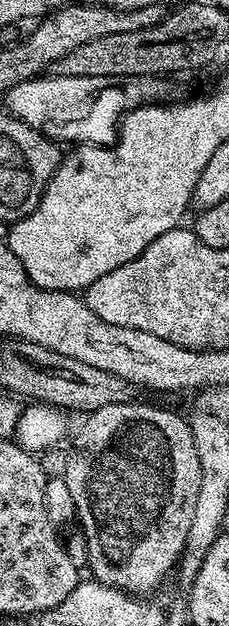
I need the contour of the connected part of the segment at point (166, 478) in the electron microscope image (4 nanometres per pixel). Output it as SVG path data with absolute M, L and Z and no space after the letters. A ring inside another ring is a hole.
M114 403L114 407L102 407L102 411L94 411L87 414L83 418L84 426L80 429L80 434L73 439L72 445L68 449L69 462L66 471L62 476L62 483L68 488L68 493L72 496L72 501L76 504L76 513L80 516L80 525L84 528L84 541L88 544L88 565L92 568L91 576L102 582L104 585L109 585L115 589L121 589L123 593L131 593L133 595L152 595L156 588L163 583L168 577L168 572L177 568L178 562L184 551L186 543L186 535L190 535L190 523L194 523L194 507L198 507L198 487L202 483L202 463L198 463L198 447L194 447L194 435L192 434L191 424L187 420L184 421L176 413L171 413L168 409L159 409L156 405L140 405L141 403Z

